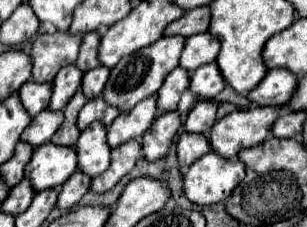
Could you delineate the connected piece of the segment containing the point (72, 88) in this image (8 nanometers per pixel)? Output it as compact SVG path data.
M68 65L58 71L54 83L52 83L52 97L50 97L50 111L60 111L66 107L70 97L80 89L82 71L76 71L74 65Z

